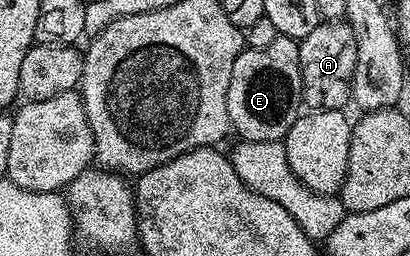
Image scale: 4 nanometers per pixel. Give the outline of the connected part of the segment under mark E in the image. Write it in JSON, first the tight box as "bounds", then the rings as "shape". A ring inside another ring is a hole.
{"bounds":[228,36,303,142],"shape":[[[277,36],[273,42],[271,42],[268,46],[260,46],[259,48],[252,48],[247,47],[245,50],[242,51],[242,53],[236,58],[236,62],[232,66],[232,82],[228,82],[228,118],[230,119],[230,126],[231,129],[236,133],[239,132],[239,137],[241,137],[242,140],[251,140],[252,142],[272,142],[273,140],[281,140],[285,141],[286,135],[288,134],[288,130],[294,123],[298,120],[298,117],[300,115],[300,105],[303,103],[302,98],[302,75],[300,74],[300,50],[298,49],[299,41],[293,40],[292,38],[288,38],[287,36]]]}

